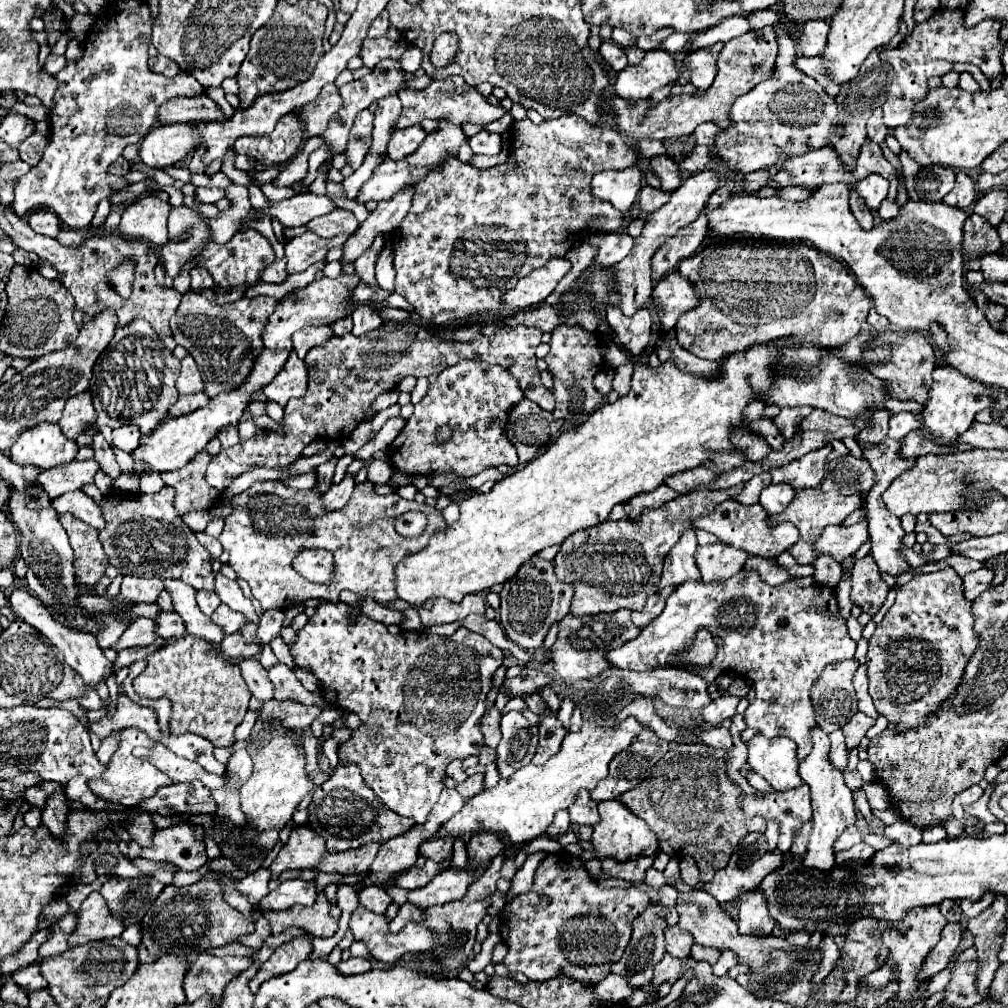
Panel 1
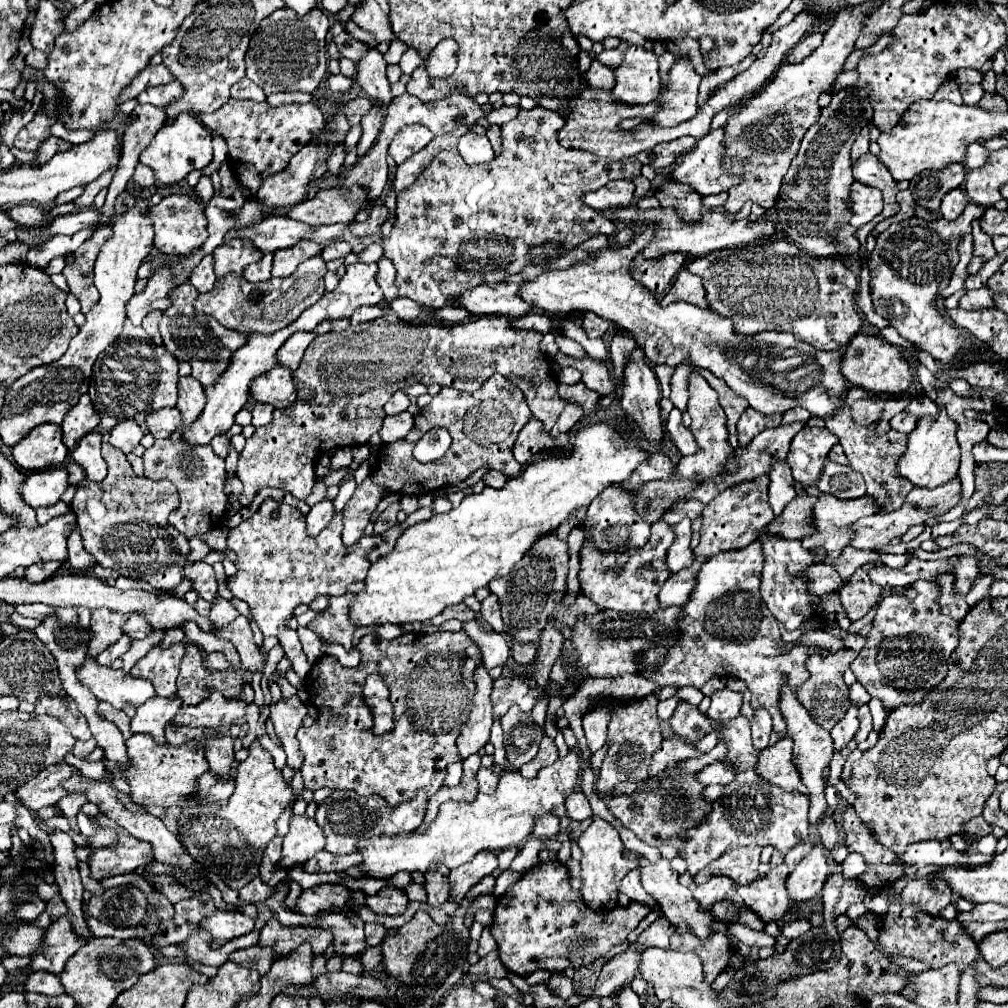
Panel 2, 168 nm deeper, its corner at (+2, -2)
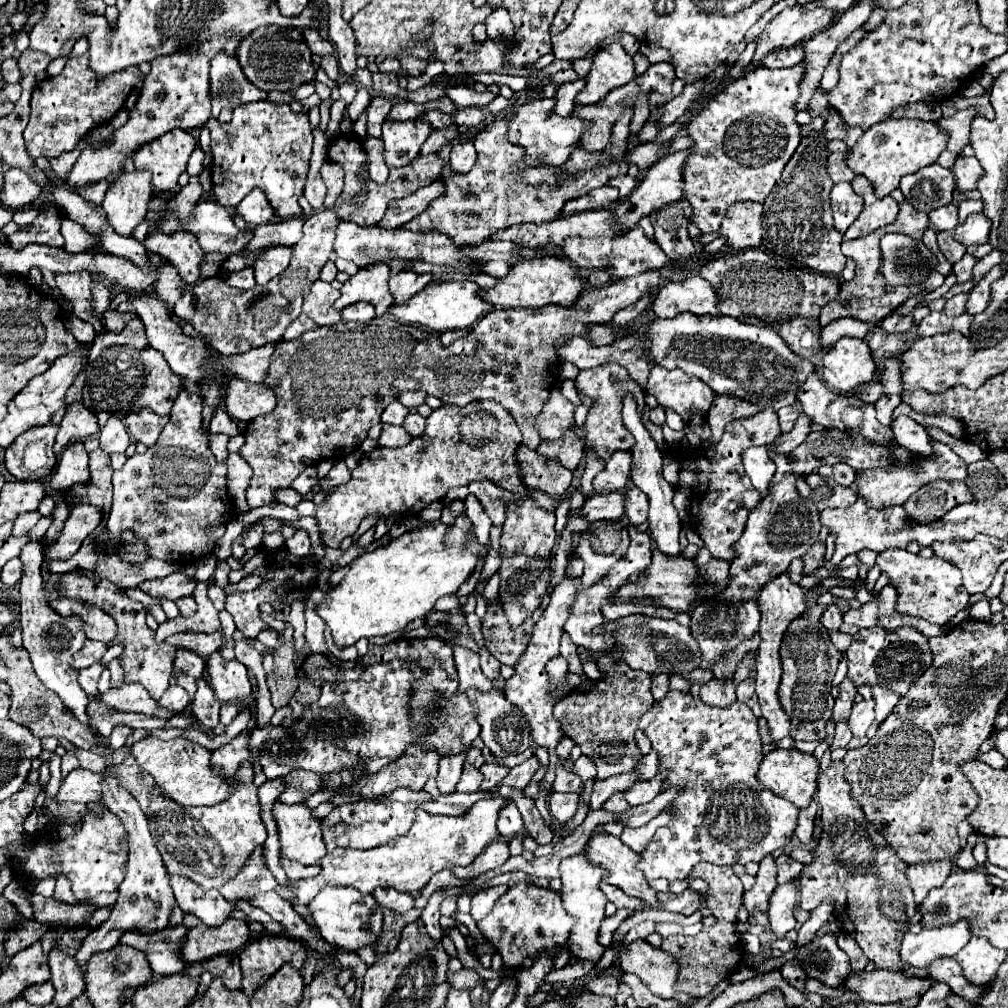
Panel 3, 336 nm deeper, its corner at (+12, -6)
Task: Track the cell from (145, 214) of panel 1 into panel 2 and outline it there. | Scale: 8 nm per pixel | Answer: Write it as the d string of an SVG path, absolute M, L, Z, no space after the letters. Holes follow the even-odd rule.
M171 194L165 196L159 204L151 206L151 220L155 228L155 248L167 256L189 256L193 250L201 248L207 240L207 218L203 204L195 194Z

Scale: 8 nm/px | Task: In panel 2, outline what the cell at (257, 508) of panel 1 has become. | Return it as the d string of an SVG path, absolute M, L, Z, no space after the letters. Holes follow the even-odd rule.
M265 500L261 508L241 522L235 530L229 532L229 548L237 554L237 574L229 578L229 590L233 598L239 598L249 604L255 624L263 636L277 636L285 650L285 656L291 662L291 668L299 678L309 674L311 664L307 662L305 652L295 630L289 630L287 622L293 618L293 610L299 604L311 604L315 596L341 596L347 586L363 580L369 564L383 554L393 550L393 544L401 536L403 526L397 522L381 536L363 536L351 548L341 540L341 514L333 518L329 528L319 536L305 536L305 518L299 510L279 504L275 500Z

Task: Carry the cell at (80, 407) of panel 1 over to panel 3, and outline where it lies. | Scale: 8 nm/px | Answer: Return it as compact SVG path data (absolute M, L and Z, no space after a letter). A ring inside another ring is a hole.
M73 402L67 406L67 412L59 424L59 434L55 438L55 454L61 454L67 444L85 440L99 432L97 418L91 410L87 410L81 402Z

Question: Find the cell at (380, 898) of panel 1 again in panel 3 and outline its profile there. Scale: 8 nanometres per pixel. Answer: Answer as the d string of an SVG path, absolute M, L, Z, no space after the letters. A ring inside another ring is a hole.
M377 888L373 892L373 898L381 906L385 906L385 908L389 908L393 912L399 912L399 914L403 914L403 912L413 908L413 896L411 894L403 894L403 892L391 890L391 888Z

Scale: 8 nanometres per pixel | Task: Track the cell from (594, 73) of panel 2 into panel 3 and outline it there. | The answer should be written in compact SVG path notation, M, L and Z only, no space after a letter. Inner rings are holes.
M575 80L575 82L567 82L557 90L557 104L555 104L555 112L559 116L569 116L575 110L575 96L579 90L583 90L585 80Z

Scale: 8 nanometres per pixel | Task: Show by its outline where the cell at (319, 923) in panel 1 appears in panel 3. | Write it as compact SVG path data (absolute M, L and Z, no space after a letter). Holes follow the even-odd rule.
M263 934L251 940L241 952L241 972L243 982L241 988L247 996L267 980L267 976L275 974L285 962L291 962L297 970L303 966L307 958L307 950L301 942L281 936L281 934Z

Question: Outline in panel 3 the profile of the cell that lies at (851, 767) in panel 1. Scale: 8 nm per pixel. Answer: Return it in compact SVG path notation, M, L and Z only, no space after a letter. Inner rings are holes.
M843 720L843 722L839 722L839 724L837 724L837 728L835 728L835 738L833 738L831 748L847 746L851 738L853 738L853 734L851 734L851 730L849 730L849 726L847 726L847 720Z

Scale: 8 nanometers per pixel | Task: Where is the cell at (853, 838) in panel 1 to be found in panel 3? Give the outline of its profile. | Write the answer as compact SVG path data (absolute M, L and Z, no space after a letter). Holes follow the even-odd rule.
M811 802L807 808L801 808L799 812L799 824L797 824L797 838L801 840L801 844L805 844L807 848L815 848L817 840L813 838L813 830L815 830L815 814L817 814L817 804Z

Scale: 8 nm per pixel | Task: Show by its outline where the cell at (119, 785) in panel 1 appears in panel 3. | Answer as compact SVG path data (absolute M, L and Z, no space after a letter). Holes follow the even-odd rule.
M149 736L135 742L131 746L131 754L135 756L139 768L153 776L159 790L181 806L213 806L223 802L231 792L229 782L211 772L211 752L195 742L183 738L163 742Z

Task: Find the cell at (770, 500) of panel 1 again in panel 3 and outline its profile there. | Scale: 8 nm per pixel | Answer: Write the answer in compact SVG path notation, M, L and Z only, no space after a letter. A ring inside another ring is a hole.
M765 446L747 448L743 452L743 464L745 464L745 474L751 478L753 486L759 490L761 496L767 496L771 476L775 474L775 462L771 460L767 448Z

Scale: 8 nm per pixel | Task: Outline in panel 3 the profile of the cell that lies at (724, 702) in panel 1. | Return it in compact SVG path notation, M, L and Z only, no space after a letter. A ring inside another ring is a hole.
M711 680L705 686L701 686L701 700L707 706L717 706L717 708L729 708L735 702L735 686L733 682L719 682Z

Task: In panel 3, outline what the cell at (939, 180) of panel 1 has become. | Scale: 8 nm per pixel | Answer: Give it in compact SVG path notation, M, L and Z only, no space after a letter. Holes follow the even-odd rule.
M931 164L915 174L903 176L899 188L907 202L911 202L917 210L929 214L931 210L953 200L955 176L951 170L939 164Z

